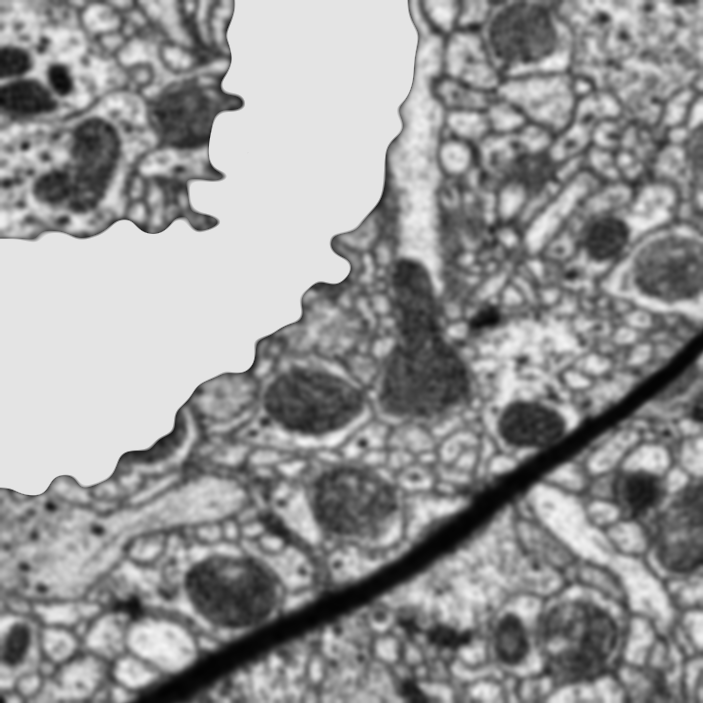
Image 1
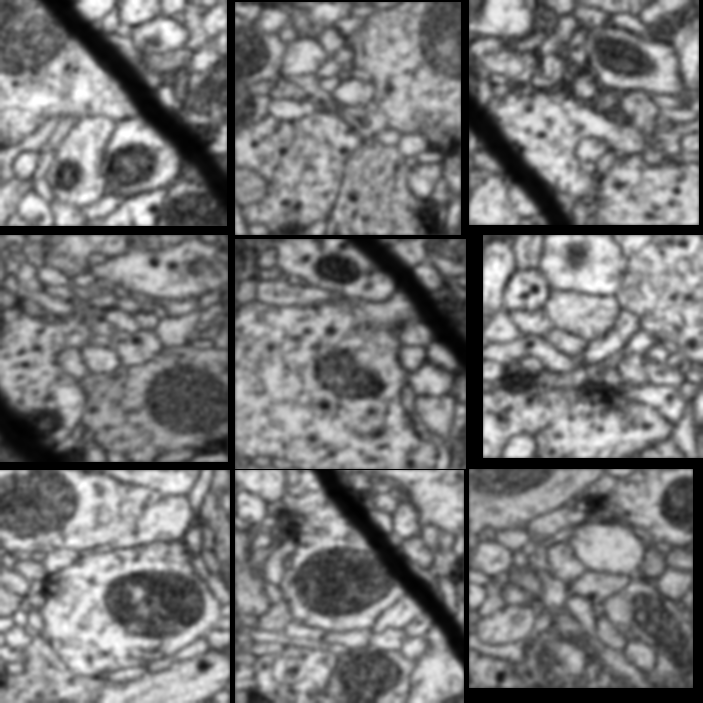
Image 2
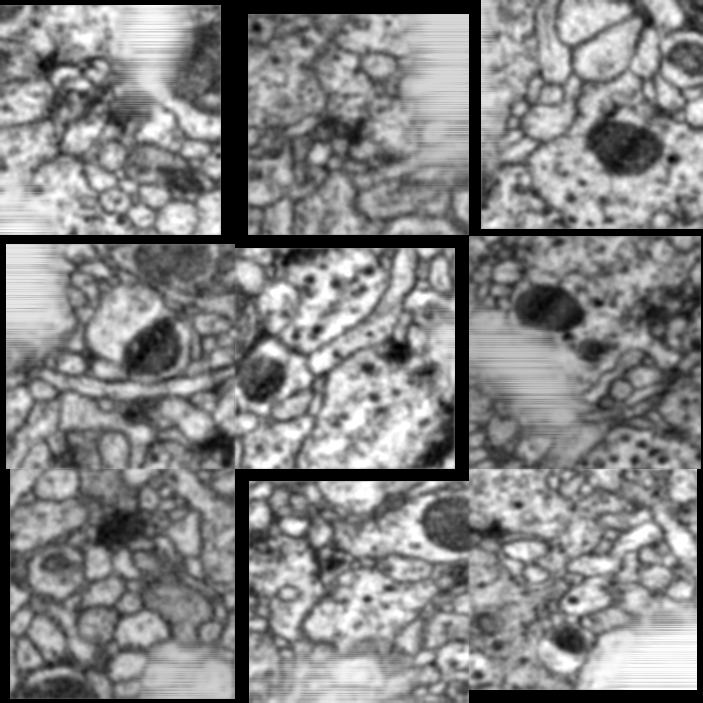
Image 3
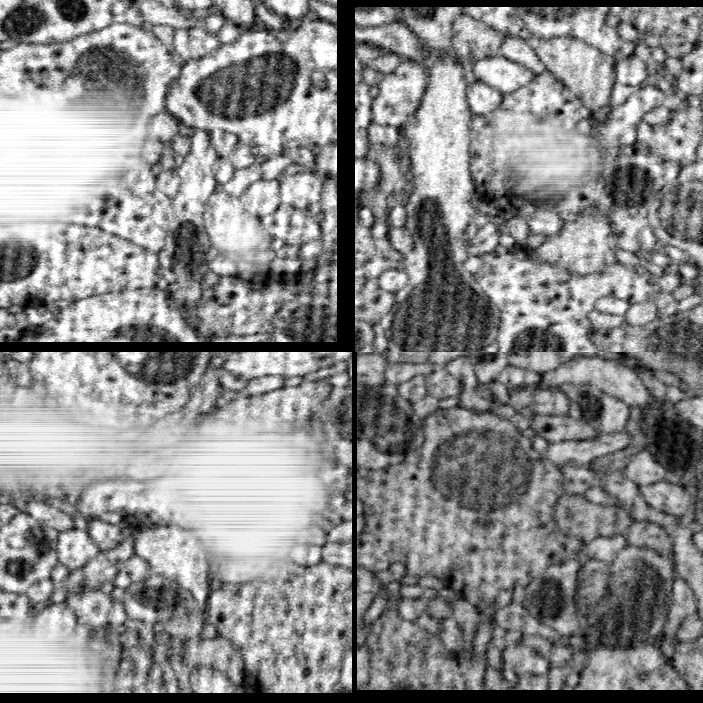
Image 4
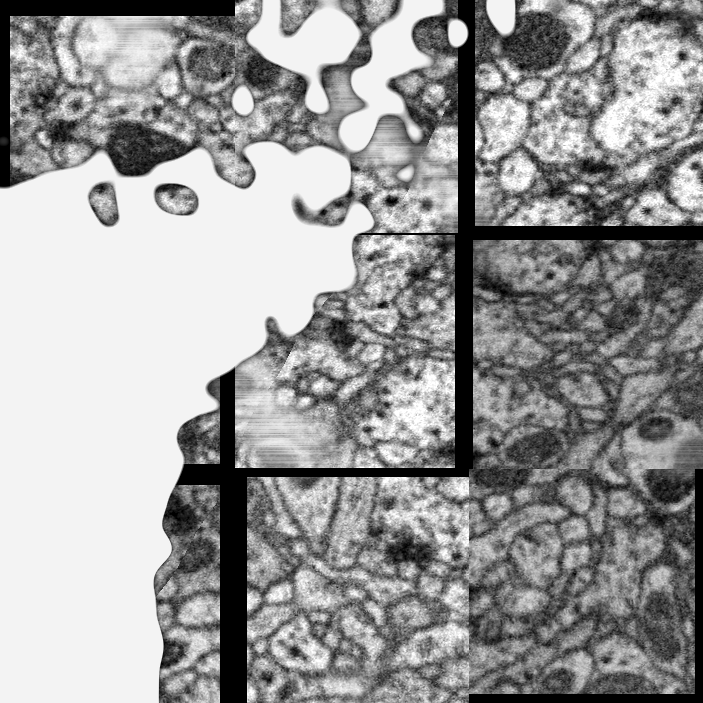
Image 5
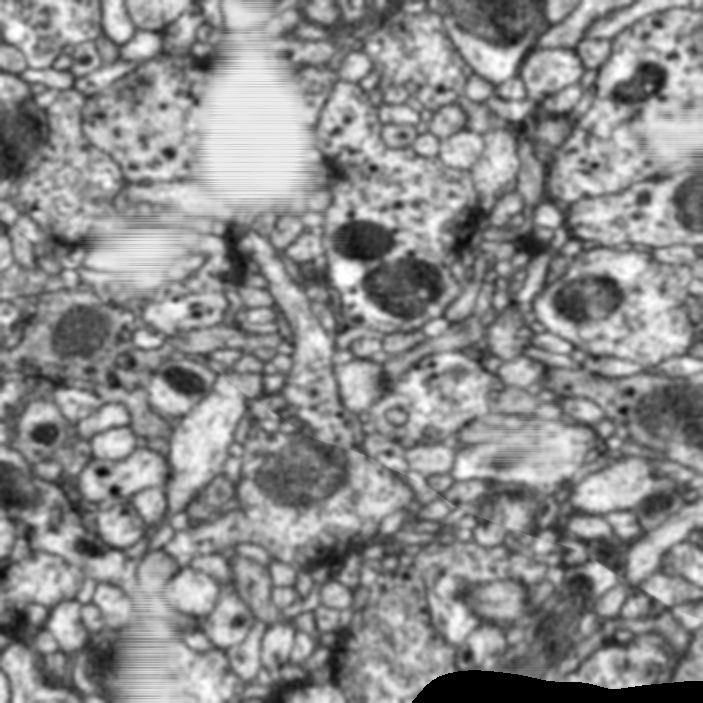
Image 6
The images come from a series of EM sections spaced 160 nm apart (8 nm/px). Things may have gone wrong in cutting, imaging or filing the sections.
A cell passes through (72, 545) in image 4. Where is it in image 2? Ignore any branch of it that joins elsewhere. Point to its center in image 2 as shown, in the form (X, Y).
(491, 558)

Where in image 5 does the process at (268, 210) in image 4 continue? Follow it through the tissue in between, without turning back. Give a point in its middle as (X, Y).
(446, 145)

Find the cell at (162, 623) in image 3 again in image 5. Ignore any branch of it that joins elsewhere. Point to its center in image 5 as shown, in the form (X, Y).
(210, 610)

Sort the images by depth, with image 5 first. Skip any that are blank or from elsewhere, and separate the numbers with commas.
5, 3, 6, 2, 1, 4

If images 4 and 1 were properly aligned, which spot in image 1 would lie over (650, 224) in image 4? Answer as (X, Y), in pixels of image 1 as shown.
(625, 283)

